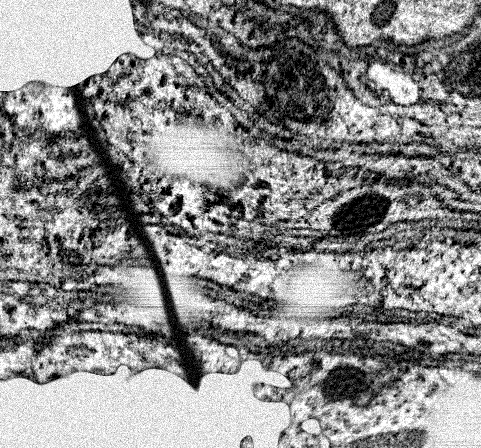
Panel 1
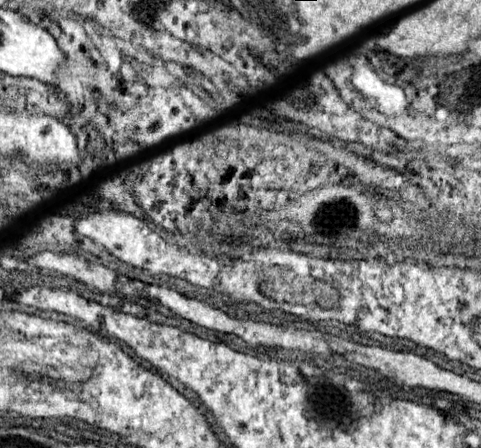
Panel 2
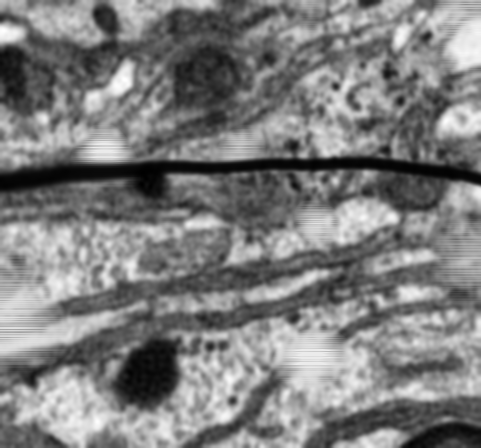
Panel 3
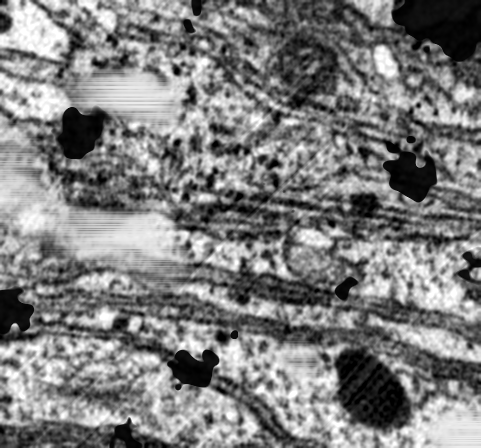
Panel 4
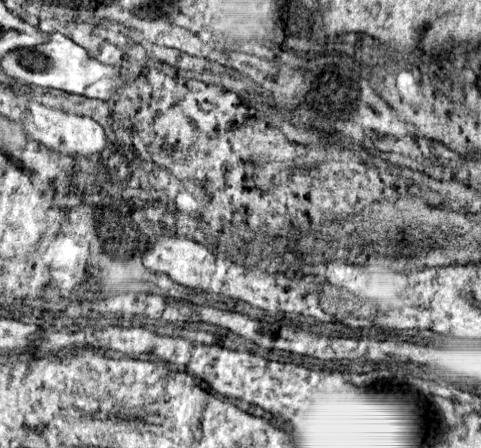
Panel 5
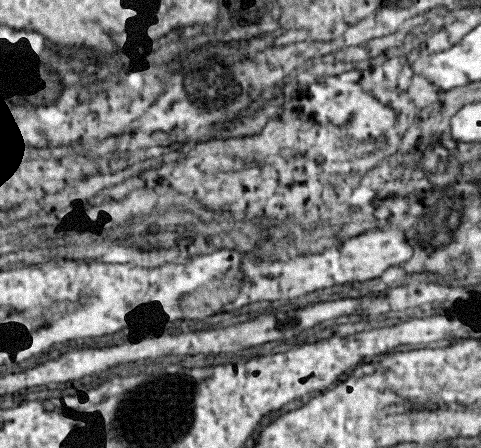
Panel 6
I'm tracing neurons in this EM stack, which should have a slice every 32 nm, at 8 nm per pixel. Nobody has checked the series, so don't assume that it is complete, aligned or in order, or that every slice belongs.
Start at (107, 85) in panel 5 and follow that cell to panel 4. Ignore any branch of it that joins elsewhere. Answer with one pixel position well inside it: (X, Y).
(19, 25)

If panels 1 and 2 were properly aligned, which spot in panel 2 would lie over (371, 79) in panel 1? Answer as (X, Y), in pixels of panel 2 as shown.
(359, 86)

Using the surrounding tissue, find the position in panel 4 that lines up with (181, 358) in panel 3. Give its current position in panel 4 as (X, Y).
(339, 373)

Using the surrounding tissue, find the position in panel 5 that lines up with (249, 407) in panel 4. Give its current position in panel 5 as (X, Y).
(276, 431)

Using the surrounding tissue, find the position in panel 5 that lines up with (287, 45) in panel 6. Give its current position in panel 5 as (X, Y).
(259, 56)

